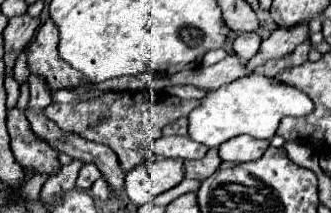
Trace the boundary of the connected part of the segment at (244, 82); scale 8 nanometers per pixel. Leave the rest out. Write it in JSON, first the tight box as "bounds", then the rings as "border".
{"bounds":[187,72,313,148],"border":[[[257,72],[207,92],[201,104],[193,108],[187,116],[189,138],[205,144],[207,148],[219,148],[225,140],[241,136],[241,134],[271,140],[279,128],[279,122],[285,116],[301,118],[301,116],[307,116],[311,110],[313,110],[313,102],[301,90],[293,86],[285,86]]]}

